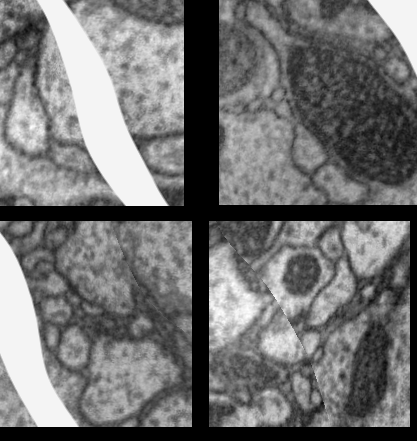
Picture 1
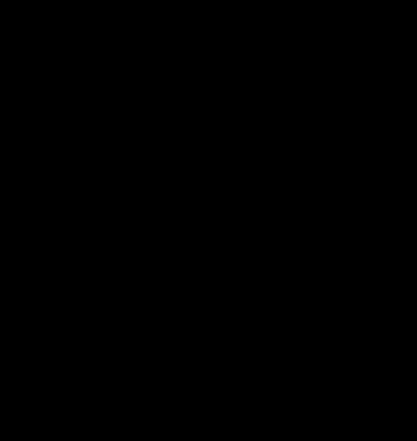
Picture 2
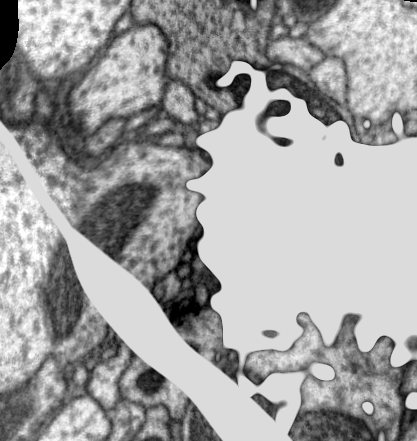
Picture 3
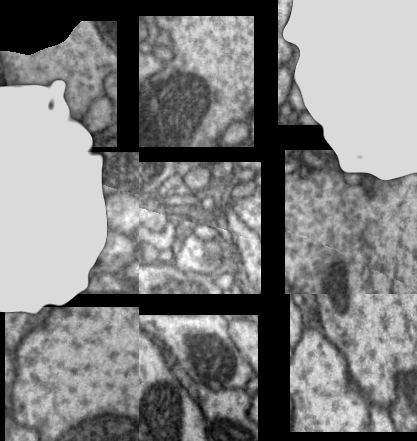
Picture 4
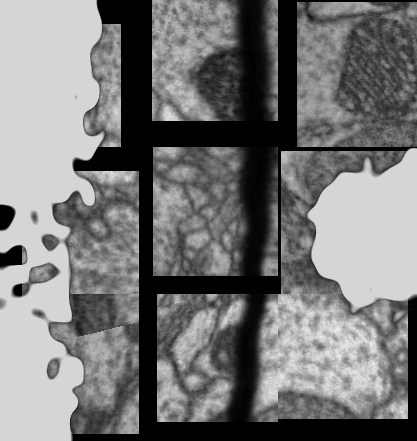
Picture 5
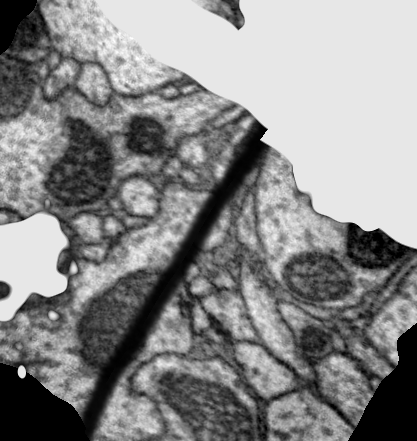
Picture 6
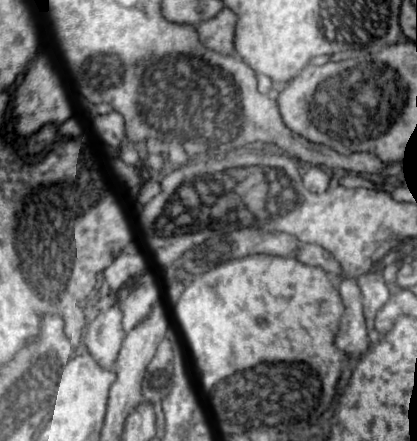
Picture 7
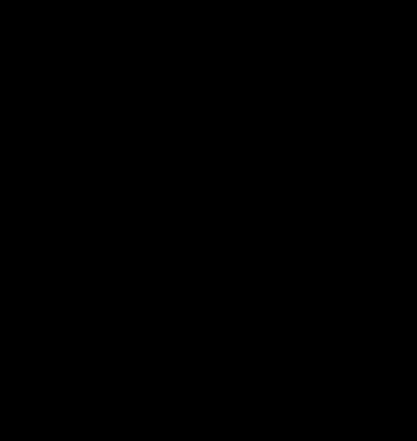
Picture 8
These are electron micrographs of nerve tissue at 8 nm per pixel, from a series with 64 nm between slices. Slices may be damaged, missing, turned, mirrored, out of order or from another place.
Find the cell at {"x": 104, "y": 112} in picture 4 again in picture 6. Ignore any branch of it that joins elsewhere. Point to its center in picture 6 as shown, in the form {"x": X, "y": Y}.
{"x": 93, "y": 82}

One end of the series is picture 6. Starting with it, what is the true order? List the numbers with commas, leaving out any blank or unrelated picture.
6, 7, 3, 1, 5, 4

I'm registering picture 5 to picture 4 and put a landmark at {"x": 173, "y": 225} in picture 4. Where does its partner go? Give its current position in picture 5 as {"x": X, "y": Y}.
{"x": 230, "y": 226}

